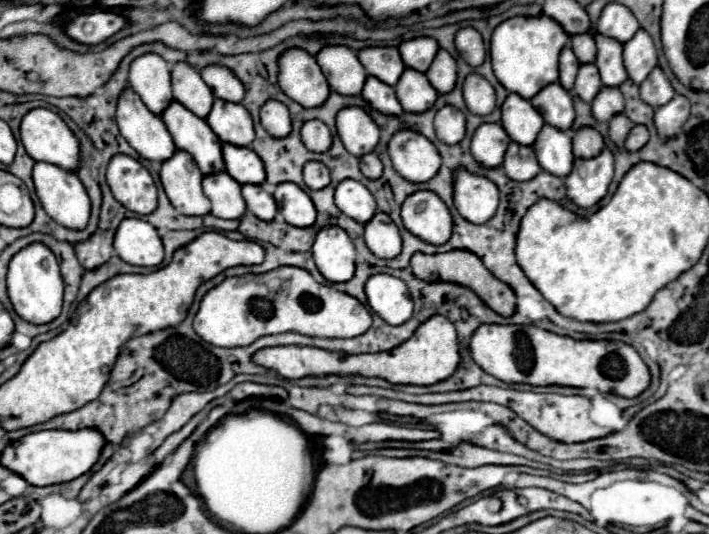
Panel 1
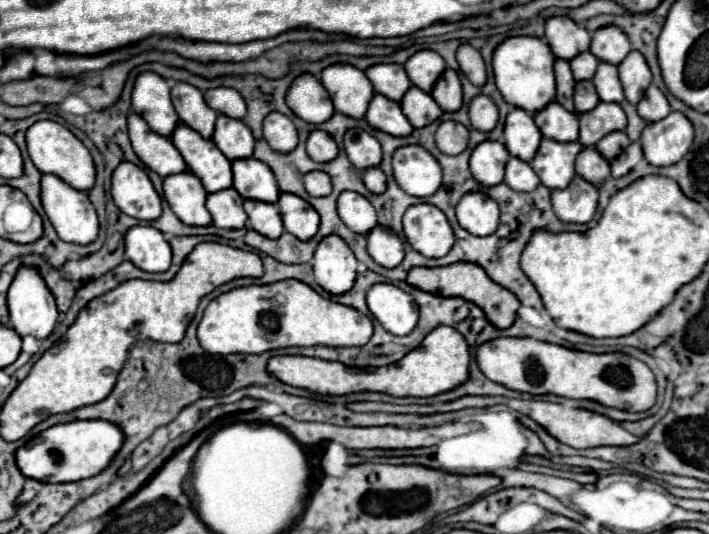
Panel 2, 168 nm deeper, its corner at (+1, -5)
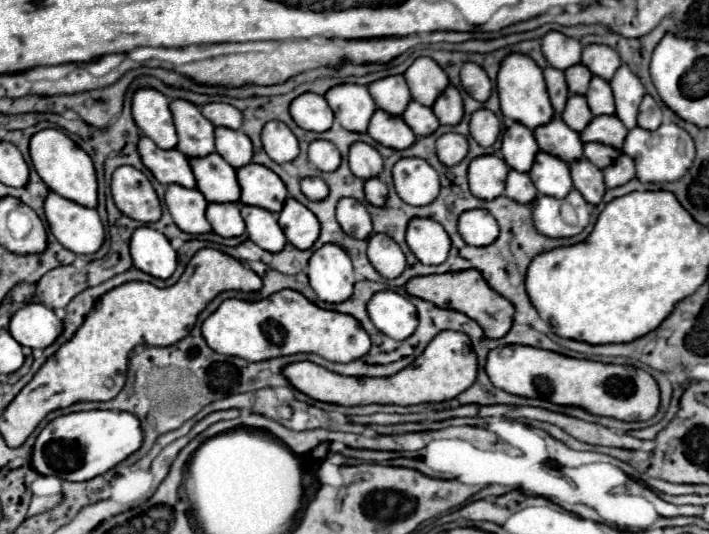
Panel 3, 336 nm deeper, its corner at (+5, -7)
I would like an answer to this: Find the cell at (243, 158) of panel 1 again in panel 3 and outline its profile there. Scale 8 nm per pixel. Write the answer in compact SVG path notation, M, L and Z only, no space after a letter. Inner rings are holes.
M247 164L237 168L237 182L241 186L241 204L259 206L279 214L287 198L287 188L281 178L261 164Z

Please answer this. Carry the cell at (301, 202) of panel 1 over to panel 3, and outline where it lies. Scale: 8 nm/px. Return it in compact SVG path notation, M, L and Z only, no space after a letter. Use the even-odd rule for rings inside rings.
M295 198L285 200L285 206L279 214L279 224L287 240L301 250L311 248L319 236L319 220L307 206L297 202Z

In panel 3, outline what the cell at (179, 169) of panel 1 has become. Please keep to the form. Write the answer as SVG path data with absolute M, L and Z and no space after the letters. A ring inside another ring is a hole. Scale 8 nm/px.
M169 184L165 192L165 204L175 224L183 232L189 232L189 234L211 232L211 224L205 218L207 200L197 188Z

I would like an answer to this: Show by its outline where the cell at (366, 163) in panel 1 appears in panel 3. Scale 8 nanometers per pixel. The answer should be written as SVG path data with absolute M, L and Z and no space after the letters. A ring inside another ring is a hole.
M379 178L365 180L365 198L373 206L383 206L385 200L387 200L387 186Z

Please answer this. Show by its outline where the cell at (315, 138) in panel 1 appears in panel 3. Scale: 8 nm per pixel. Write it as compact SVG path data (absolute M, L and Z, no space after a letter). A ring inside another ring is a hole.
M313 140L309 144L309 162L313 162L323 172L333 172L341 164L341 156L333 142L329 140Z

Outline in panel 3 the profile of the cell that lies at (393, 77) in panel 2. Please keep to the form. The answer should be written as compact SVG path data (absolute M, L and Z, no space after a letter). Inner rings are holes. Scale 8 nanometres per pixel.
M401 74L385 76L381 80L371 82L369 92L371 92L377 108L385 108L385 112L393 112L395 116L399 116L405 110L405 104L409 104L409 100L411 100L409 88Z

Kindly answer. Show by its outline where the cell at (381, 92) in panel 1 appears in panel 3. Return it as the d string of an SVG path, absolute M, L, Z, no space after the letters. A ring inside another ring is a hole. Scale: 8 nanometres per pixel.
M377 108L377 112L373 114L373 120L369 122L369 130L367 132L379 144L385 144L385 146L397 148L397 150L409 148L409 144L413 144L413 140L417 140L417 136L403 122L401 116L387 114L381 108Z

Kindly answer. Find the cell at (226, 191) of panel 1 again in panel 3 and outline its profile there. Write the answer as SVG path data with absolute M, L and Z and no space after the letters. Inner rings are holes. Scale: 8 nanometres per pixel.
M211 202L207 206L207 220L213 226L213 232L231 238L231 236L241 236L245 232L245 222L239 214L239 204L237 202Z

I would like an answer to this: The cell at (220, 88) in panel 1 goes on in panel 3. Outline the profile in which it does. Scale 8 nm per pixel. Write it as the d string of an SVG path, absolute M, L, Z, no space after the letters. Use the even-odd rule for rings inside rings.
M209 102L209 104L201 106L201 112L215 126L225 126L225 128L237 130L243 122L243 114L235 106L225 104L225 102Z

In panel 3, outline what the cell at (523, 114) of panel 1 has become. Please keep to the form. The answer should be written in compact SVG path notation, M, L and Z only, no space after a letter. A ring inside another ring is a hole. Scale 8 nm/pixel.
M513 122L505 130L501 140L501 154L503 154L503 160L513 170L529 172L537 152L539 152L539 146L535 142L533 132L527 126L523 126L521 122Z

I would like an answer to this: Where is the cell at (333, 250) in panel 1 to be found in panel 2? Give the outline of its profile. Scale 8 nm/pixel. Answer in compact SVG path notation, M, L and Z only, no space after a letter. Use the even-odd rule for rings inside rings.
M327 236L319 242L311 260L317 284L329 294L345 294L353 288L357 276L357 258L339 236Z

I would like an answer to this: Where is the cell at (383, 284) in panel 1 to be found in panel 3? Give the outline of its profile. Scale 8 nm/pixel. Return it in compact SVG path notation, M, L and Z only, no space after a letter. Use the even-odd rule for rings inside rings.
M385 290L371 296L367 312L373 324L393 340L409 338L417 328L417 310L401 294Z

